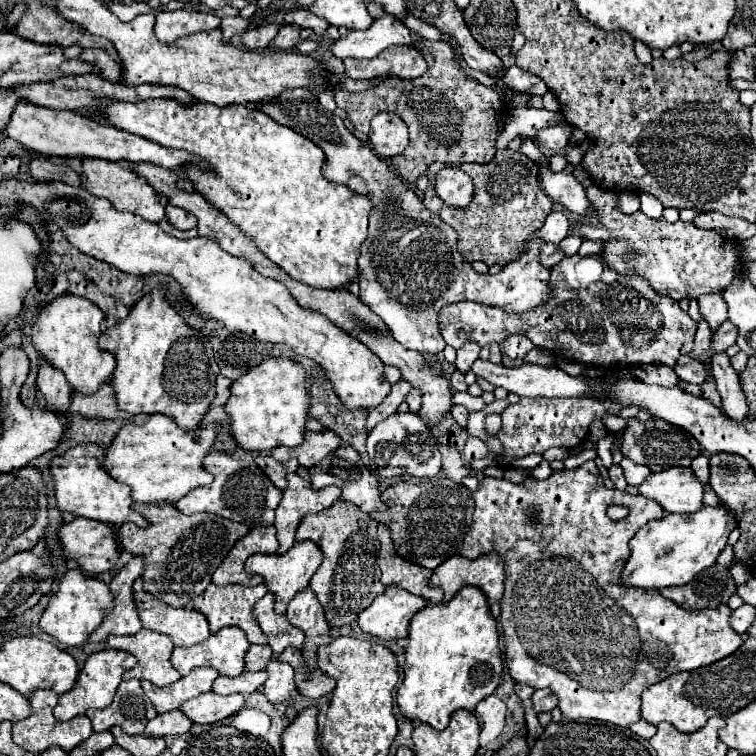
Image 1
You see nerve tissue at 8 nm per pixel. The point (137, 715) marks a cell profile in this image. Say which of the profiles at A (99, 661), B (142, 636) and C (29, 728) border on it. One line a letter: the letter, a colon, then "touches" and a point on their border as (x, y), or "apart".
A: touches (108, 704)
B: touches (131, 679)
C: touches (90, 722)

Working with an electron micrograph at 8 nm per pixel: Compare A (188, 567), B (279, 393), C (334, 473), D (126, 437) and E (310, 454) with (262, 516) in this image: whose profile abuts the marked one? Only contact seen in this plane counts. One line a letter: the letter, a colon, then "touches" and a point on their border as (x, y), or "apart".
A: touches (213, 513)
B: touches (246, 449)
C: apart
D: touches (200, 486)
E: apart

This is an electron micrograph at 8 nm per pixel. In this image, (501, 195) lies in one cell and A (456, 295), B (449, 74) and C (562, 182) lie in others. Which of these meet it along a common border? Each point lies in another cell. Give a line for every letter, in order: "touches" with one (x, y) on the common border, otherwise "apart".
A: touches (450, 225)
B: touches (478, 162)
C: touches (541, 185)

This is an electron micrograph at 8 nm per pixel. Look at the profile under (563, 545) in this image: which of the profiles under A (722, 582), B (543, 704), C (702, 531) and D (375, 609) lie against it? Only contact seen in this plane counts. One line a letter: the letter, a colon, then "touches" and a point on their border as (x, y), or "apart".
A: touches (684, 608)
B: touches (551, 692)
C: touches (629, 555)
D: apart

